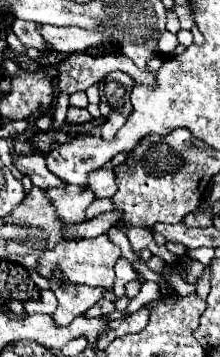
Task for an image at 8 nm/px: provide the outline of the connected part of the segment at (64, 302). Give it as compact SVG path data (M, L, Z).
M50 278L50 282L50 290L58 300L58 308L52 318L62 326L72 322L72 318L76 318L78 314L86 312L108 292L100 286L74 286L70 282L64 282L62 278Z

